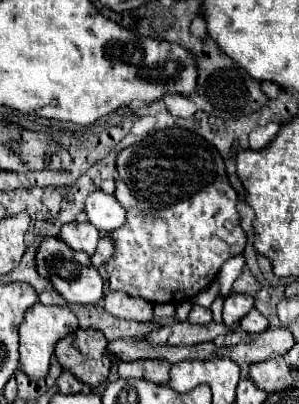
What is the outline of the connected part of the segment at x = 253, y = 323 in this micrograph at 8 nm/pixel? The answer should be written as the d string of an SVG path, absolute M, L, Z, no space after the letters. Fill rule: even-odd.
M251 309L243 319L241 319L241 329L245 333L259 333L259 331L265 331L269 327L269 321L267 317L263 317L257 309Z

